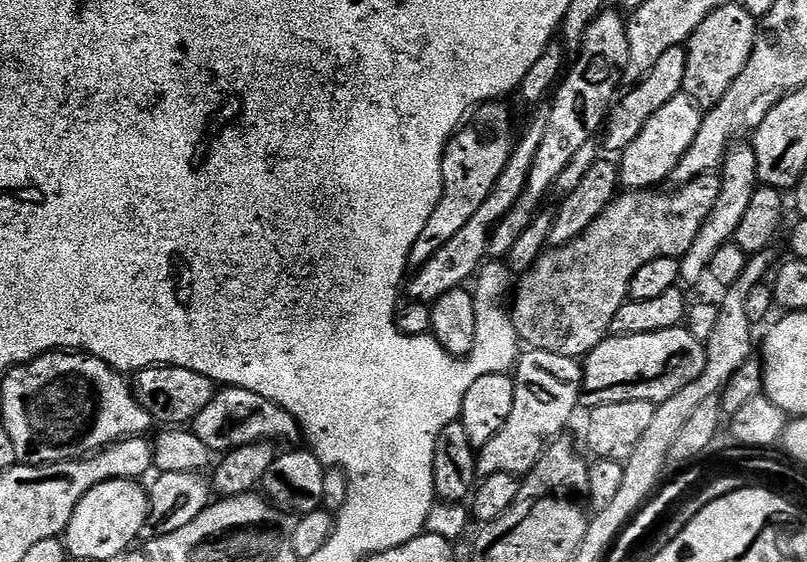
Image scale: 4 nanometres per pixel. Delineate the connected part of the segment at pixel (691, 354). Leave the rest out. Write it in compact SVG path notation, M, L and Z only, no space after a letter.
M681 326L670 330L654 330L650 334L618 336L609 334L589 356L582 360L582 400L589 409L610 402L645 400L657 405L674 398L682 386L702 374L706 362L704 345Z

